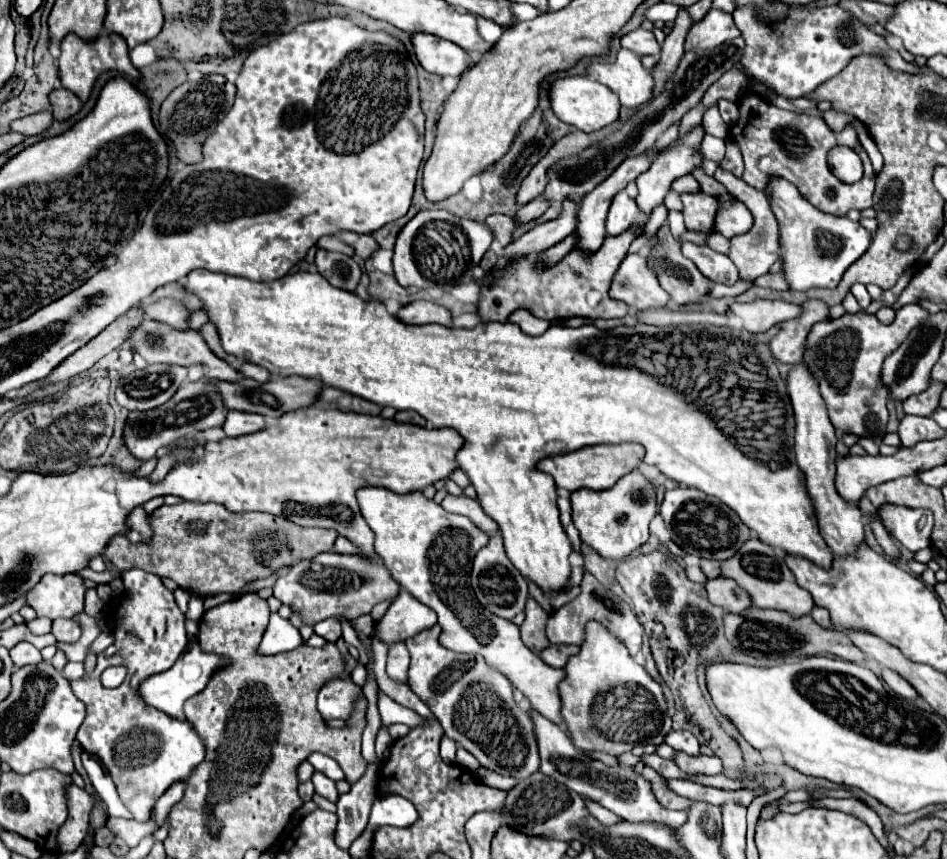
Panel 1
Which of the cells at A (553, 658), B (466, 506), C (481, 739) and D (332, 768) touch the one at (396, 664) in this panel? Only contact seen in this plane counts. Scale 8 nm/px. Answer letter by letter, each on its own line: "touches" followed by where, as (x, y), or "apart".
A: apart
B: apart
C: touches (408, 663)
D: apart

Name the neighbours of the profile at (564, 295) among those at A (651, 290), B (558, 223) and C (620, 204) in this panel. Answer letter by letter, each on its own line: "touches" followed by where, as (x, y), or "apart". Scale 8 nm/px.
A: touches (619, 300)
B: touches (523, 255)
C: touches (624, 231)

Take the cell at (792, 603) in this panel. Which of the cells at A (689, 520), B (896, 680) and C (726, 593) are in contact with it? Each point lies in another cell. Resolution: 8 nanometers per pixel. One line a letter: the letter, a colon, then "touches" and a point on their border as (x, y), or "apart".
A: touches (737, 550)
B: apart
C: touches (739, 587)

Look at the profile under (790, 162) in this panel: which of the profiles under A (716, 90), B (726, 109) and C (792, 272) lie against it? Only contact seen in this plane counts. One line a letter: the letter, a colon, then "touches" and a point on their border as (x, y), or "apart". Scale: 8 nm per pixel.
A: touches (742, 95)
B: touches (738, 114)
C: touches (802, 195)

